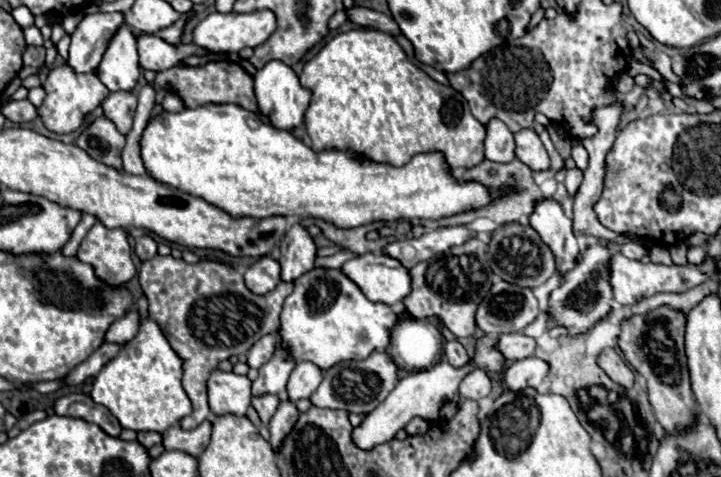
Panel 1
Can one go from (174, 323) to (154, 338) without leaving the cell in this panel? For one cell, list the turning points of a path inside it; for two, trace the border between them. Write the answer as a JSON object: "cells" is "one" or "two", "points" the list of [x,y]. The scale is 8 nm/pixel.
{"cells":"two","points":[[144,294],[148,298],[150,319],[158,323],[168,343],[170,343],[172,349],[183,363],[182,385],[192,402],[193,408]]}

